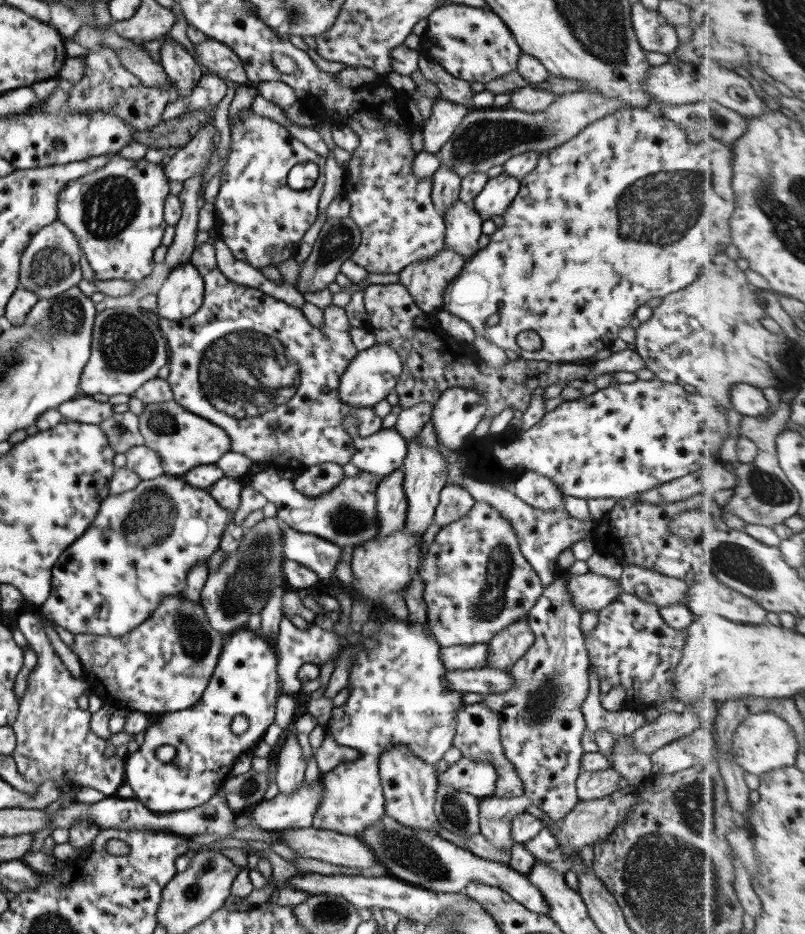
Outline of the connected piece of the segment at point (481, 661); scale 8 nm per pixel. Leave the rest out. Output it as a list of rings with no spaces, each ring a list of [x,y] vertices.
[[[487,643],[441,647],[439,655],[450,671],[482,669],[487,663],[488,647]]]

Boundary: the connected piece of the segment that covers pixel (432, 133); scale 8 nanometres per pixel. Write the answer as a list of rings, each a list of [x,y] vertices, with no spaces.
[[[438,96],[432,106],[432,116],[421,128],[423,151],[438,155],[442,146],[448,142],[456,127],[462,123],[469,112],[466,106],[442,100]]]

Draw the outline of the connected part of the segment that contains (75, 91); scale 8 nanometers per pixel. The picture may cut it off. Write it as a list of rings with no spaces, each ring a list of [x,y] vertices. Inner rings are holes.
[[[99,44],[97,48],[90,50],[85,63],[84,77],[69,91],[70,98],[65,103],[68,113],[112,113],[138,131],[152,129],[162,122],[162,114],[169,100],[168,90],[164,92],[162,88],[142,86],[142,82],[122,64],[118,53],[106,45]]]

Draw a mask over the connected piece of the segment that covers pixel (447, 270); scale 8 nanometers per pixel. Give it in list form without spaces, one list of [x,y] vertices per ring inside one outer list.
[[[446,246],[436,256],[403,268],[399,283],[406,287],[421,311],[433,315],[442,310],[444,291],[465,264],[464,256]]]

